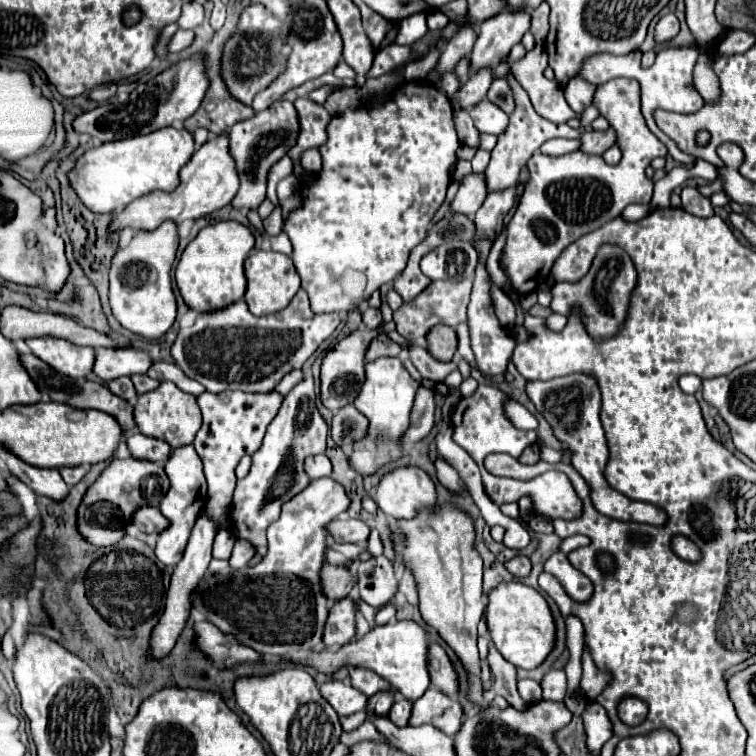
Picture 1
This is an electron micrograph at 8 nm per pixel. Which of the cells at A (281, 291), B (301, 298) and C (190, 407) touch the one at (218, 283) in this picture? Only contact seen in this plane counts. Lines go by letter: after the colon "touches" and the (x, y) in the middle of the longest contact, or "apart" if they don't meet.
A: touches (244, 274)
B: touches (222, 308)
C: apart

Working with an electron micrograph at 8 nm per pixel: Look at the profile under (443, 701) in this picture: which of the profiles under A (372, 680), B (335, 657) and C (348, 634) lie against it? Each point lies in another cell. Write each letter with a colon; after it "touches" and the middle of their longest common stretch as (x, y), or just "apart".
A: apart
B: touches (422, 694)
C: apart

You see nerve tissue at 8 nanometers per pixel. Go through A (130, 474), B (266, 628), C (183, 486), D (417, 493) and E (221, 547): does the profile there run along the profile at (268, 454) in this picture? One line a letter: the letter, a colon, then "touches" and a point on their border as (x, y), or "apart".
A: apart
B: touches (280, 514)
C: apart
D: apart
E: touches (233, 535)

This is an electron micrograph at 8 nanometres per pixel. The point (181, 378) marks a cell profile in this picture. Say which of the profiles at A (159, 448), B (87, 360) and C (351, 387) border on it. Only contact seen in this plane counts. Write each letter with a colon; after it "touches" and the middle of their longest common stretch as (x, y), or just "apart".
A: apart
B: apart
C: apart

